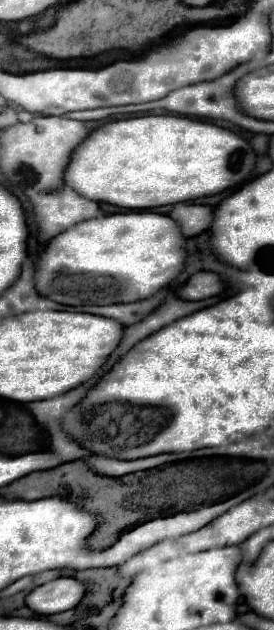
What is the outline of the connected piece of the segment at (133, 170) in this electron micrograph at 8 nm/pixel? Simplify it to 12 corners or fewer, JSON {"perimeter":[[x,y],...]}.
{"perimeter":[[180,115],[104,123],[64,183],[172,205],[250,177],[246,139]]}

